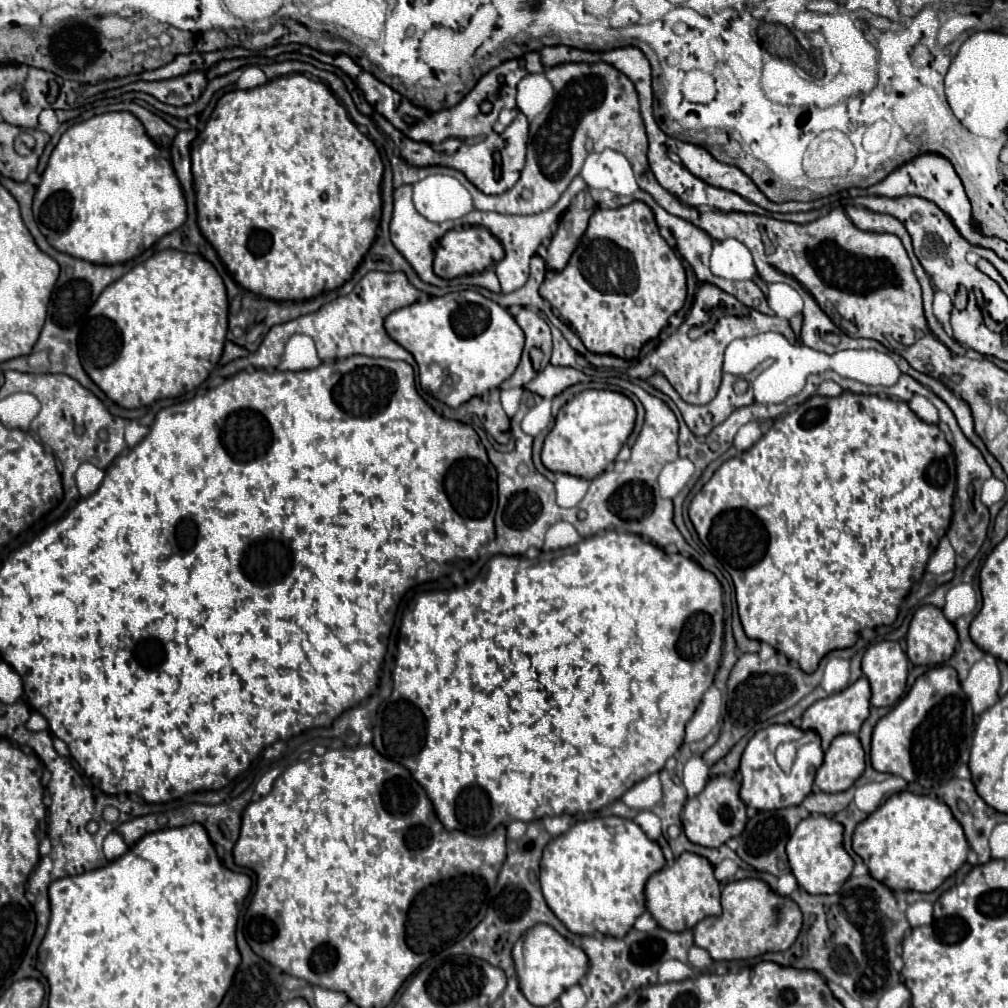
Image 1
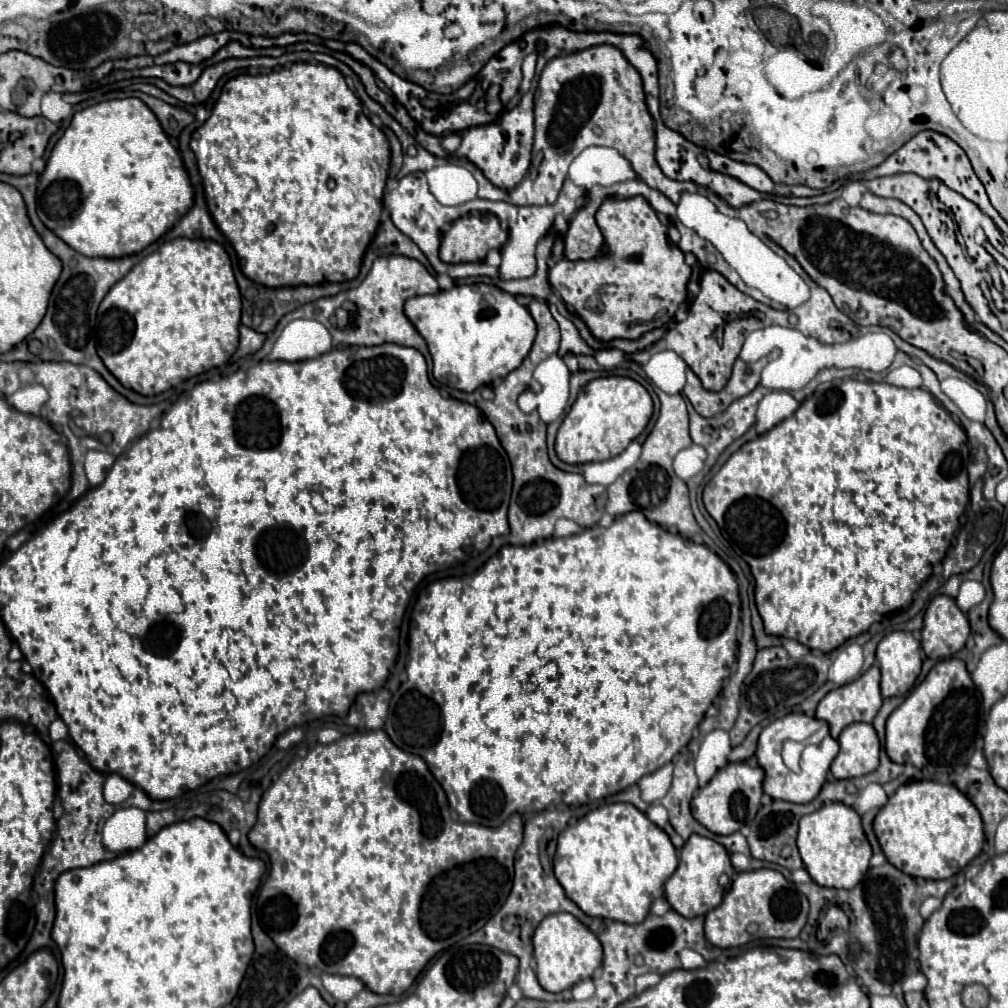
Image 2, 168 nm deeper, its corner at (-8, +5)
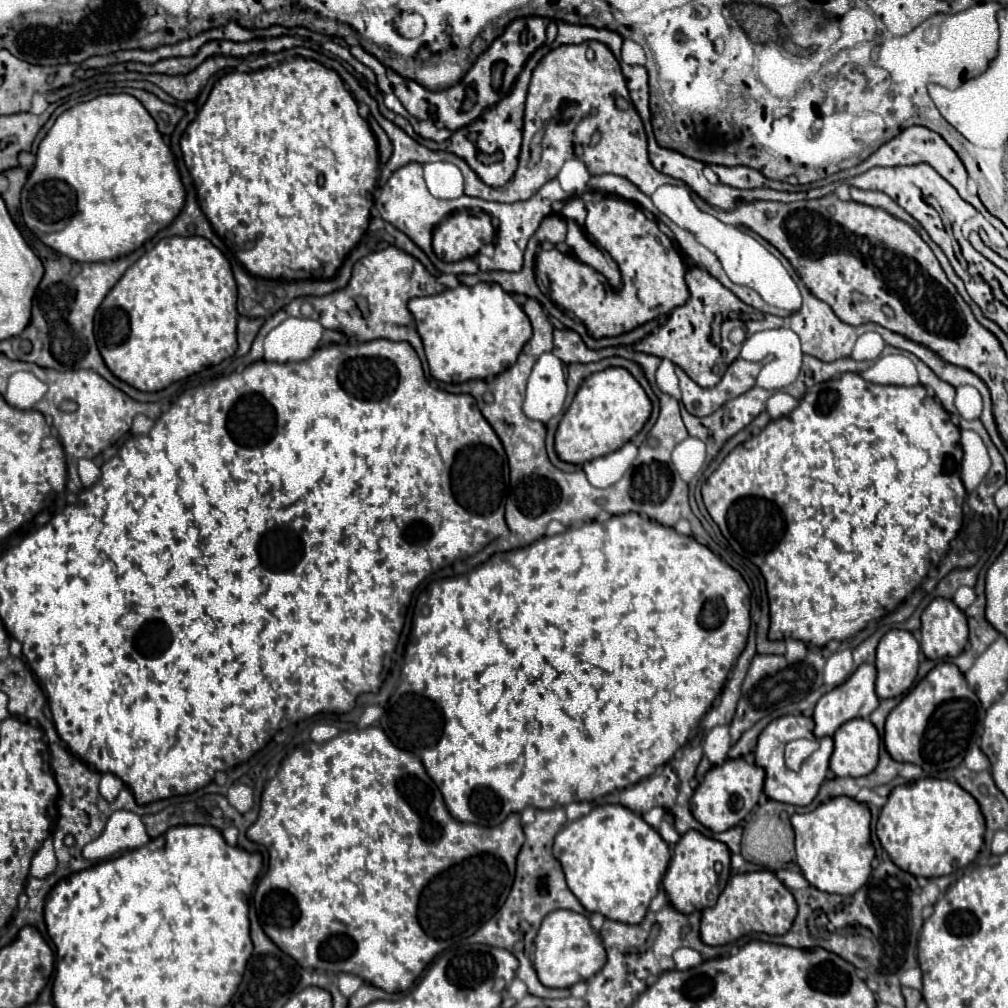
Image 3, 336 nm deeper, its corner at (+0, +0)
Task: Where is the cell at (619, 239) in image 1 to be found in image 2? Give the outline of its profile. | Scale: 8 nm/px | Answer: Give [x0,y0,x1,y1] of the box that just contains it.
[548,195,692,341]

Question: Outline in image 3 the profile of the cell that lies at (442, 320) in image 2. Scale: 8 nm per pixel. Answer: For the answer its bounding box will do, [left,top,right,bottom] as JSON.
[408,282,532,384]

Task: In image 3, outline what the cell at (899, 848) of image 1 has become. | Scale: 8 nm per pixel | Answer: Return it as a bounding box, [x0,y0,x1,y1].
[876,778,984,878]

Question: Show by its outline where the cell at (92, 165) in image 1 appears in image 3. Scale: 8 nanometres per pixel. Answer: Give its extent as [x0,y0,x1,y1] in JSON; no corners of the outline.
[22,92,186,262]

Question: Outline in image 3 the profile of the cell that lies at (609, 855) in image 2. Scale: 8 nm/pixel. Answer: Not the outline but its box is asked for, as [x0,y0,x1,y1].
[554,804,670,924]

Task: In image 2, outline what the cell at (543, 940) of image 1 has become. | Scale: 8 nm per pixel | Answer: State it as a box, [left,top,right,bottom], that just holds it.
[532,913,602,993]

